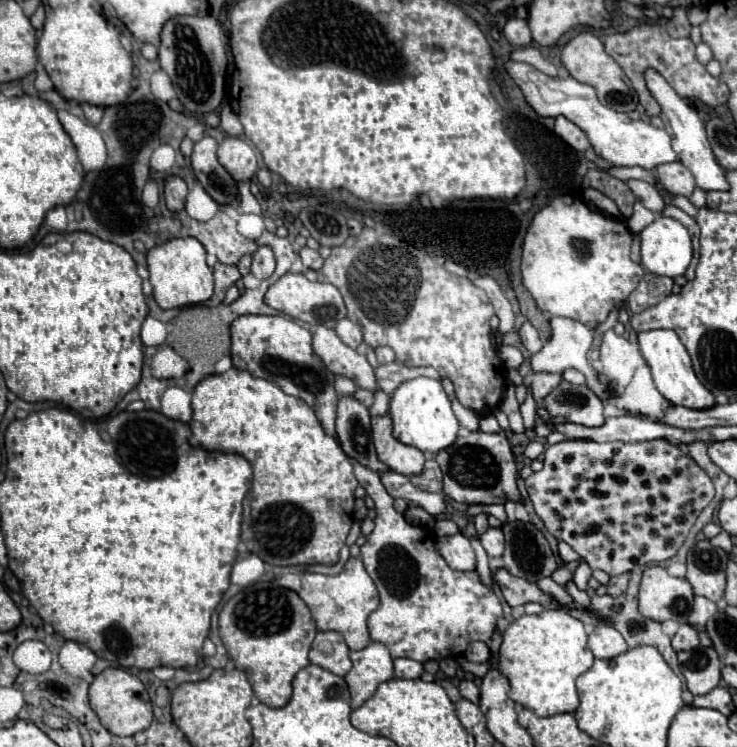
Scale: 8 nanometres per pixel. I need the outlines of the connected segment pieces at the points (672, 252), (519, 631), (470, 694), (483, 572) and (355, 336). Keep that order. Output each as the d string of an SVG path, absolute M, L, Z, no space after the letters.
M657 216L657 220L651 222L641 232L641 264L649 272L653 272L657 276L669 276L669 278L683 276L691 258L693 258L691 236L681 222L677 222L673 218L667 218L667 216Z
M543 610L537 616L519 616L513 620L505 632L499 650L499 672L507 676L511 690L509 698L523 708L533 710L537 716L553 716L561 712L575 712L579 706L579 692L575 688L575 680L579 674L587 672L593 666L593 654L587 650L587 632L585 626L569 616L565 610Z
M461 680L459 692L461 692L461 696L467 698L469 702L473 702L473 704L479 702L479 688L475 686L475 682L471 682L471 680Z
M471 537L470 542L477 558L477 568L475 570L478 572L481 581L484 584L487 584L489 588L492 588L491 569L489 567L488 555L477 537Z
M349 318L339 320L337 326L335 326L335 332L337 332L337 336L341 338L341 342L347 344L349 348L357 348L357 346L363 342L363 332L361 332L359 324L351 322Z

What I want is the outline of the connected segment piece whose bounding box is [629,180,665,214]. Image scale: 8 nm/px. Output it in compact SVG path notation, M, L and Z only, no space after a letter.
M629 180L629 188L641 200L641 204L645 208L649 208L651 212L661 214L665 210L665 200L663 200L663 196L659 194L659 190L653 184L643 182L643 180Z

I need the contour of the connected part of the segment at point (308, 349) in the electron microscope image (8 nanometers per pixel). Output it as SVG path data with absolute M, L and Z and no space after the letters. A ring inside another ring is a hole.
M239 316L231 326L231 338L235 368L249 370L263 380L273 380L289 396L301 396L301 400L317 412L325 430L335 436L335 410L339 396L333 388L333 374L313 352L313 336L307 328L283 316Z

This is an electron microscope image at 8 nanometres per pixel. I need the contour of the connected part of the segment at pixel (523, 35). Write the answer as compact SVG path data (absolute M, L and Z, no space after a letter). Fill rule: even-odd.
M509 18L507 24L503 26L503 34L513 46L527 46L531 44L531 32L527 26L527 20L521 18Z

